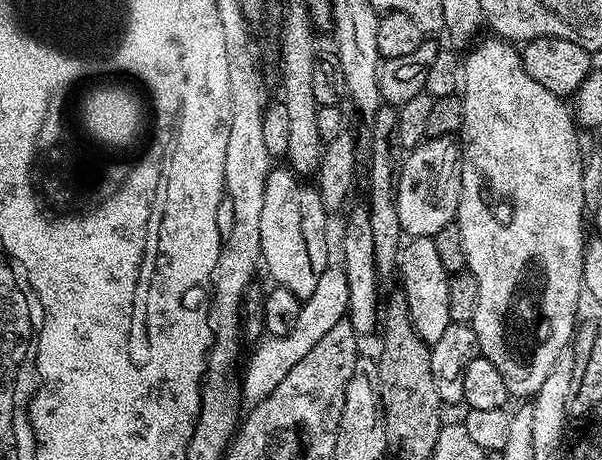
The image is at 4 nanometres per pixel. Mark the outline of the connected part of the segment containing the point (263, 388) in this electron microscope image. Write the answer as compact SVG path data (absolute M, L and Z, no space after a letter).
M329 266L324 270L322 276L318 278L317 287L314 288L314 295L306 298L299 310L297 323L294 324L289 333L284 337L274 337L269 335L261 339L252 352L244 370L242 368L240 374L240 405L243 411L253 410L262 402L286 378L286 373L290 372L298 364L298 360L302 360L303 356L314 348L314 344L322 340L335 324L342 322L347 317L347 309L349 304L349 289L347 287L344 271L341 267Z

